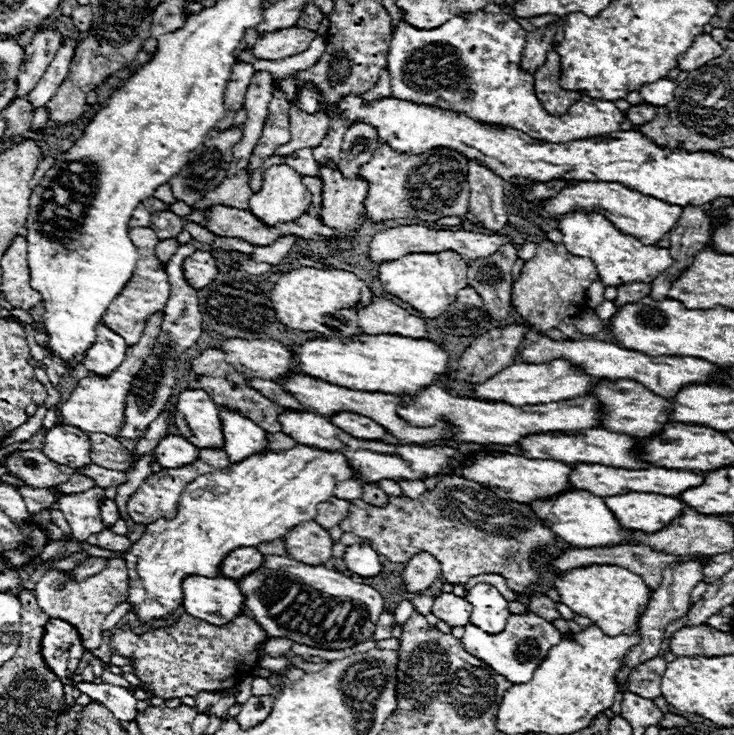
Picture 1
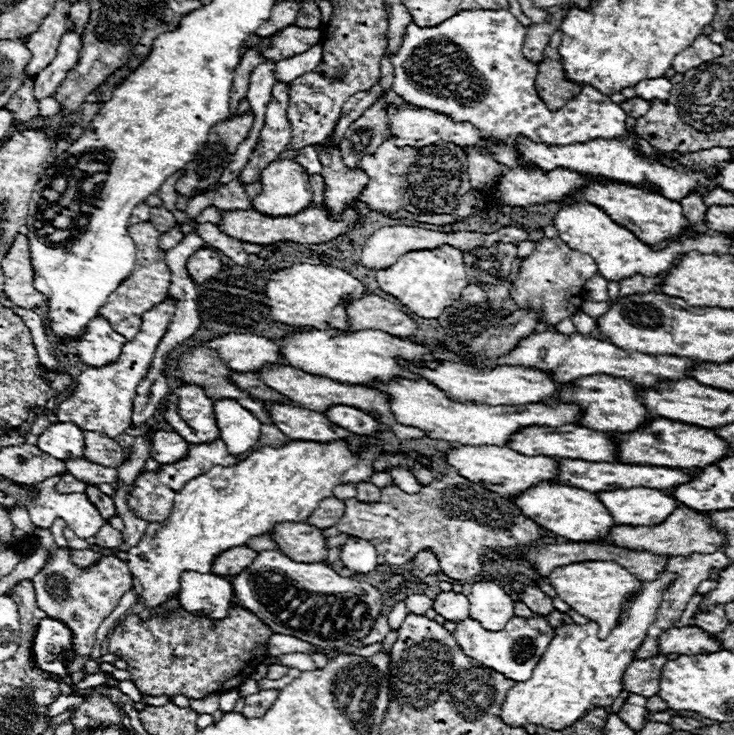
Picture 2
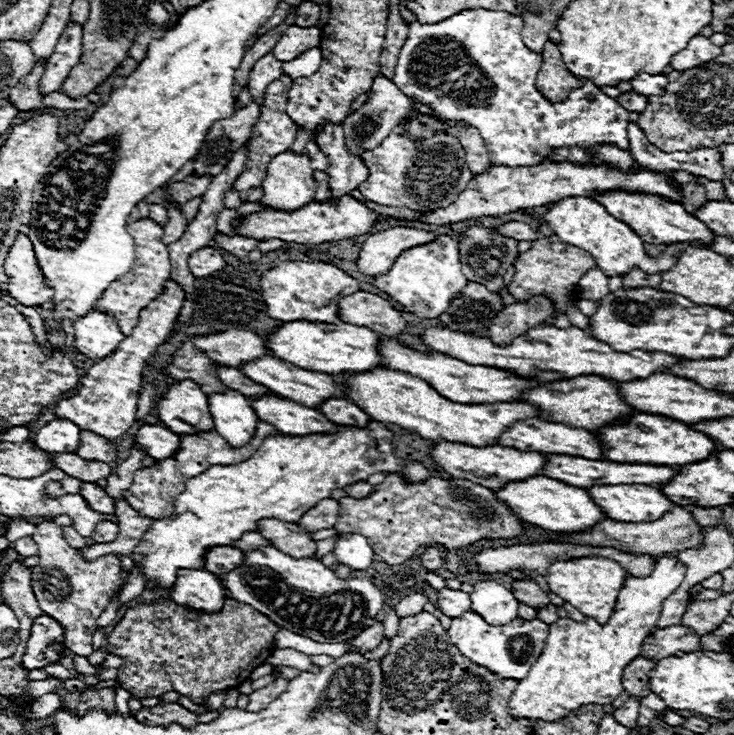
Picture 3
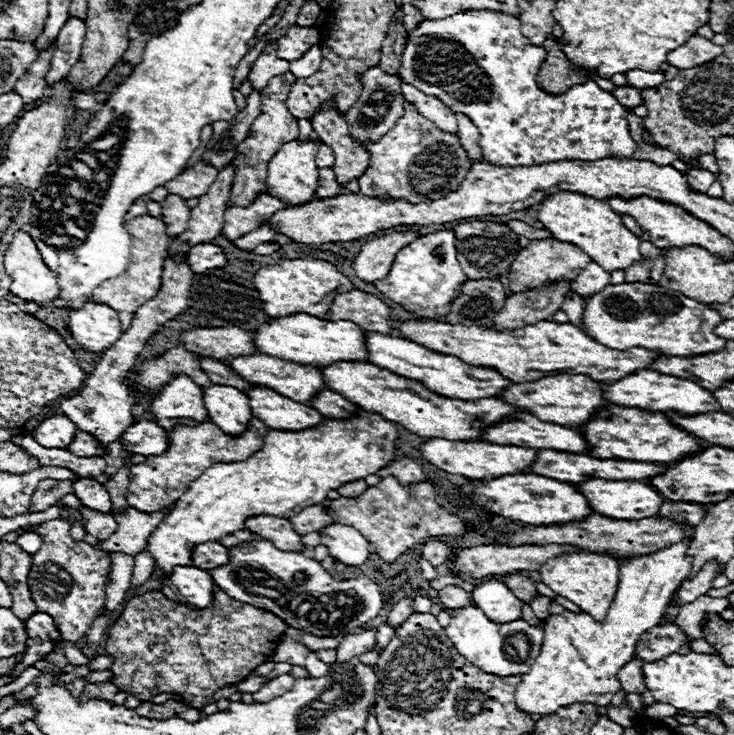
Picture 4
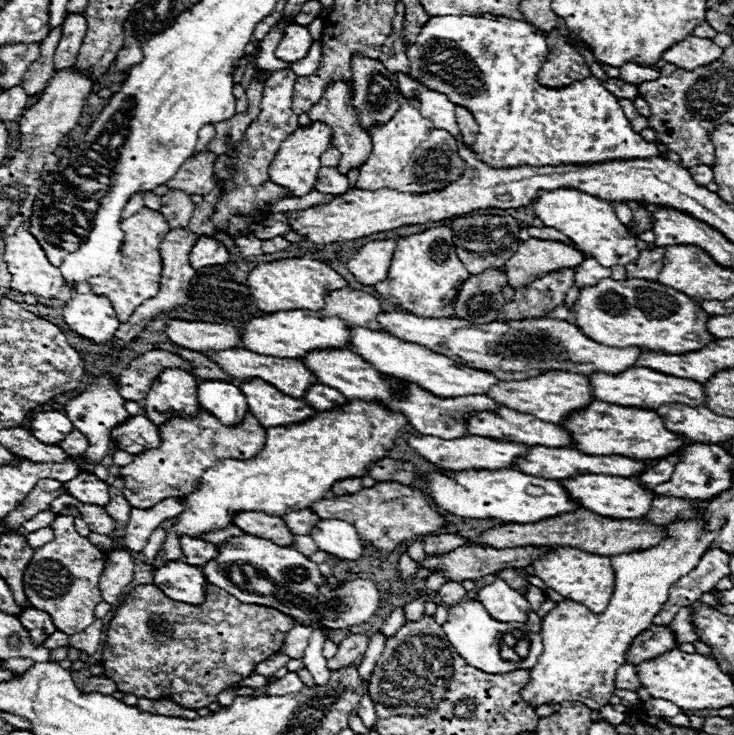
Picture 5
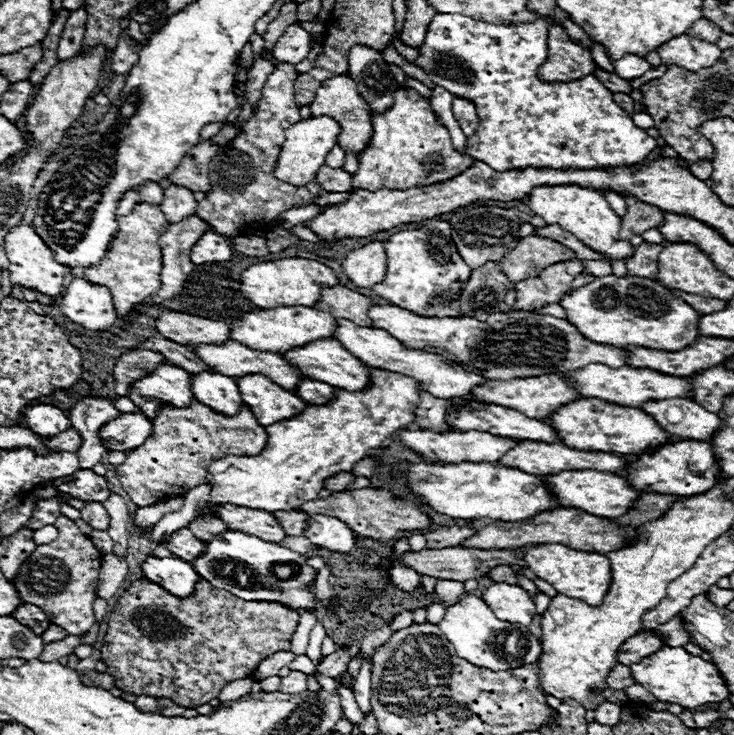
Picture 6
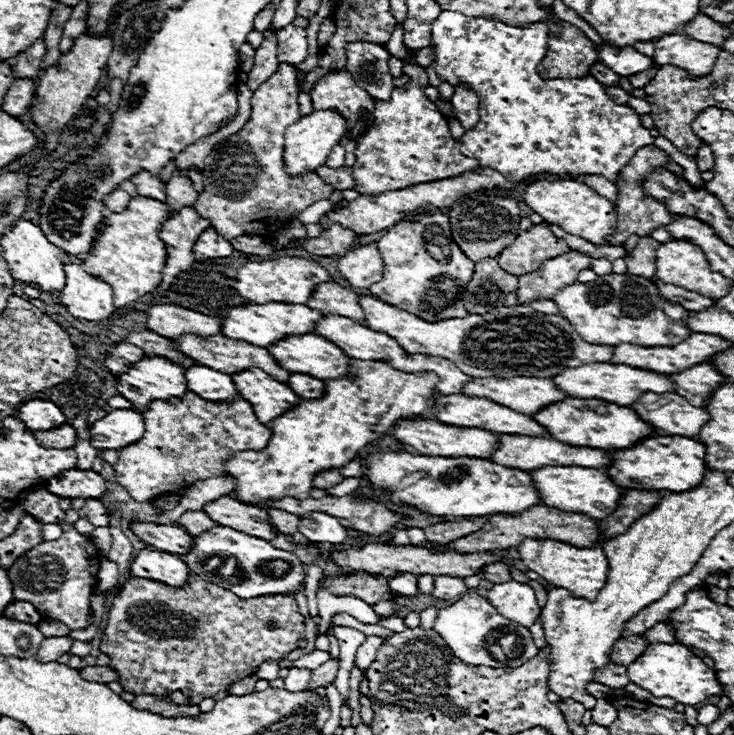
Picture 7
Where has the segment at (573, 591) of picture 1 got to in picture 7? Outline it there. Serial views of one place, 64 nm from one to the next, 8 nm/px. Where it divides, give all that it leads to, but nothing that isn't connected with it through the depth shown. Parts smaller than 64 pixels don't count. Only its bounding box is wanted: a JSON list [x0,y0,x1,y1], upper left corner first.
[518,538,608,600]

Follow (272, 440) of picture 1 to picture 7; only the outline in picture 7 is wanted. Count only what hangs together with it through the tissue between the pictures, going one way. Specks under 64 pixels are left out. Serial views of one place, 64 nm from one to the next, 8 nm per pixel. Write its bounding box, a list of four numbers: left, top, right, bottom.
[114,390,272,502]

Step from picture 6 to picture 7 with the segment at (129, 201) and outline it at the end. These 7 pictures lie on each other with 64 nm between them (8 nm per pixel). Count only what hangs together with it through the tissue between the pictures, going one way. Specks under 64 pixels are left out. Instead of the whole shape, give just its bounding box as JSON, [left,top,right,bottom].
[104,190,132,212]

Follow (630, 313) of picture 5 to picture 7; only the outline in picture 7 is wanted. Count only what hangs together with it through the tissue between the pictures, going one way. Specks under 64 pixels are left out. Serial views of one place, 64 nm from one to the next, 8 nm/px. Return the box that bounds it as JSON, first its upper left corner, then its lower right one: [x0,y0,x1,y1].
[552,274,692,346]

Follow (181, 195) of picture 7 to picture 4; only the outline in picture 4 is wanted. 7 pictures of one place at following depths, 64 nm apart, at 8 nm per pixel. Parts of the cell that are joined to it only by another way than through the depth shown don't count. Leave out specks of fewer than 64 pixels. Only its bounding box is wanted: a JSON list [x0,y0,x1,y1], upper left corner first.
[162,194,190,236]

